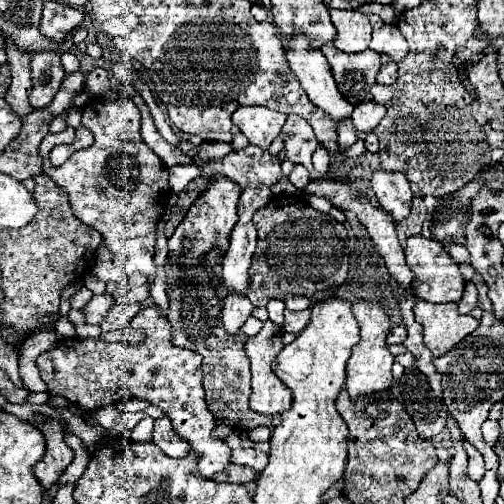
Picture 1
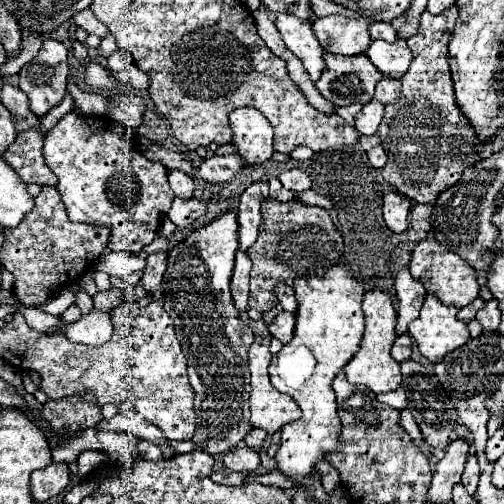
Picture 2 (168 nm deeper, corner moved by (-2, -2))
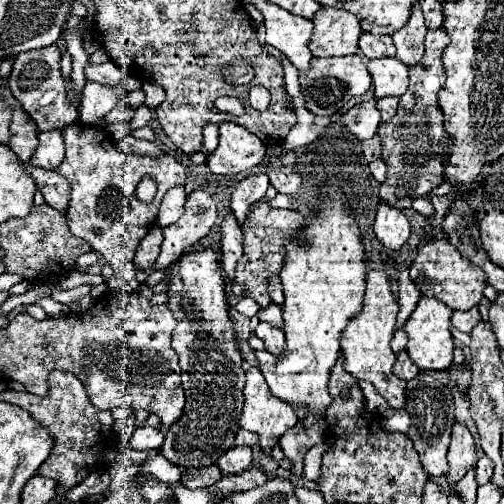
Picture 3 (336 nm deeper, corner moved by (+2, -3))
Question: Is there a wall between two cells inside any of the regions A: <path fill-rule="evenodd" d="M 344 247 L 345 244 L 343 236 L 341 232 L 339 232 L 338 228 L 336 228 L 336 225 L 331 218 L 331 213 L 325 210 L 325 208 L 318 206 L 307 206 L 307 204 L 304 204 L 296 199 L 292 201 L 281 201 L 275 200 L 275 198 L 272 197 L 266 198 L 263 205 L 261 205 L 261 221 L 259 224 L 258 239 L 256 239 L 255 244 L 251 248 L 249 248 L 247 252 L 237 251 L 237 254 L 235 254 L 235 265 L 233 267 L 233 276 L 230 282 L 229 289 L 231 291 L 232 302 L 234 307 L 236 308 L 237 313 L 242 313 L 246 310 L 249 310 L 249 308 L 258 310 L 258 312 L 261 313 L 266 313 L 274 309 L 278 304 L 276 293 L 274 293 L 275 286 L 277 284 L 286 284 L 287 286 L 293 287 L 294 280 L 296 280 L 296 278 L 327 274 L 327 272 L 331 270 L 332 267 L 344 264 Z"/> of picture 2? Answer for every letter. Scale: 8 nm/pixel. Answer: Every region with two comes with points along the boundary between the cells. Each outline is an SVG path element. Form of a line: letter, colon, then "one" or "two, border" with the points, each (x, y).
A: two, border (247, 252), (247, 256), (251, 261), (248, 281), (249, 307)

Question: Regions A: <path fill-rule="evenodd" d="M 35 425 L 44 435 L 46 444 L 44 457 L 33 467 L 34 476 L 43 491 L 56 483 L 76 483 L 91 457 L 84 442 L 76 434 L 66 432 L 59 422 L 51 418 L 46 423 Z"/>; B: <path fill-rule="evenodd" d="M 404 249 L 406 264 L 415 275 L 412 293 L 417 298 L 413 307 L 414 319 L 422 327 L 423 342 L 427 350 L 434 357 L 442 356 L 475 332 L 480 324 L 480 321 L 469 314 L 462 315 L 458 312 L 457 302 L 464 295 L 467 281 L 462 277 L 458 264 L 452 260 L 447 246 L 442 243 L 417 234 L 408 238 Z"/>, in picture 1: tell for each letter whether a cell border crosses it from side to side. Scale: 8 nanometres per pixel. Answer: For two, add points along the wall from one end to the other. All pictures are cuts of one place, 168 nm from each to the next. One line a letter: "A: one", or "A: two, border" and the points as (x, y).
A: two, border (64, 430), (63, 441), (73, 452), (73, 458), (59, 476), (57, 483)
B: two, border (417, 299), (420, 298), (433, 303), (447, 301), (454, 301), (456, 303)

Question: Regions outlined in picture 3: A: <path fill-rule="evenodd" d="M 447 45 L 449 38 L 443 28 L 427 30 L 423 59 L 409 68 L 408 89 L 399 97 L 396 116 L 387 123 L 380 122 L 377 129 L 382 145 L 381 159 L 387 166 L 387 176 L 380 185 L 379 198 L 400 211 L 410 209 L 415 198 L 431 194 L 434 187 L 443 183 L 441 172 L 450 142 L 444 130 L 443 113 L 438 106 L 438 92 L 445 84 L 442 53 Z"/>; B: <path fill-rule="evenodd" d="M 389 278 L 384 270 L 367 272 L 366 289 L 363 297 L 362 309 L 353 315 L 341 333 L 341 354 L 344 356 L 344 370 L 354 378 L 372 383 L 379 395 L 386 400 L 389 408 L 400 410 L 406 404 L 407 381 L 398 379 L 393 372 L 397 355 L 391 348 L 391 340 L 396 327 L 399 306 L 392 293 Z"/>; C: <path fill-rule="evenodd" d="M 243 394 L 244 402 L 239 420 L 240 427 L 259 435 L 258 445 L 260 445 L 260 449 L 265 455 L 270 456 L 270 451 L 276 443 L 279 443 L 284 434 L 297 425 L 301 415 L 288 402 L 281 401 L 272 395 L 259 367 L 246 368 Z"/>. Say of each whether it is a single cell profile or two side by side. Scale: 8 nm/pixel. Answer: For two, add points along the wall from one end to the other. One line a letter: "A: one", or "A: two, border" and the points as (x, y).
A: one
B: one
C: one

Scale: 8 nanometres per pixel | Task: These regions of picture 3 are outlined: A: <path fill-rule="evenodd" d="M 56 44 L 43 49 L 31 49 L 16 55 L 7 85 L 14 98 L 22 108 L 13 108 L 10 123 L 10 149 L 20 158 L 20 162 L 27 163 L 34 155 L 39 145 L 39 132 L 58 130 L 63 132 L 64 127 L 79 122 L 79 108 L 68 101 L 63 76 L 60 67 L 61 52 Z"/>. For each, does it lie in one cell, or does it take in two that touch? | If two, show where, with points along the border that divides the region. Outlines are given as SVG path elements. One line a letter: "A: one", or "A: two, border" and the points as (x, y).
A: two, border (23, 107), (23, 110), (39, 131)

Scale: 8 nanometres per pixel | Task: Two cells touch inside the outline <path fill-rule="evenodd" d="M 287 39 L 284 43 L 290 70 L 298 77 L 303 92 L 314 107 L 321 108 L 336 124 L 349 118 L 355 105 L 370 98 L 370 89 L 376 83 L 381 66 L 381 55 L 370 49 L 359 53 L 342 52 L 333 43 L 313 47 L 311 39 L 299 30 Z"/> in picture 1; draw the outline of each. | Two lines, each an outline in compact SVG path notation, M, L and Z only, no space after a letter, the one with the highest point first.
M298 30L296 34L290 35L287 39L284 42L287 62L290 70L298 77L303 92L306 92L310 102L314 104L314 107L321 108L323 112L326 112L336 124L340 120L344 120L344 118L349 118L352 115L354 105L345 100L342 93L338 91L328 61L319 47L313 47L311 39L303 31Z
M333 43L319 47L319 49L328 61L332 76L336 81L336 87L345 100L355 106L370 98L370 89L376 83L376 75L381 66L381 55L377 55L370 49L359 53L342 52Z

